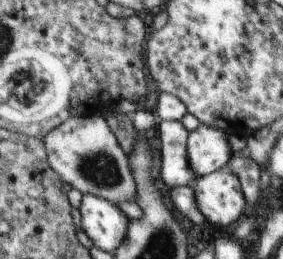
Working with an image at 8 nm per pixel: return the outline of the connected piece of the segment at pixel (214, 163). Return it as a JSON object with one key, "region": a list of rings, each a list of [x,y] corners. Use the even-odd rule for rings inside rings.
{"region":[[[201,124],[194,132],[189,132],[187,139],[187,158],[189,168],[198,178],[217,172],[226,165],[233,154],[230,144],[227,142],[228,136],[221,129]]]}

